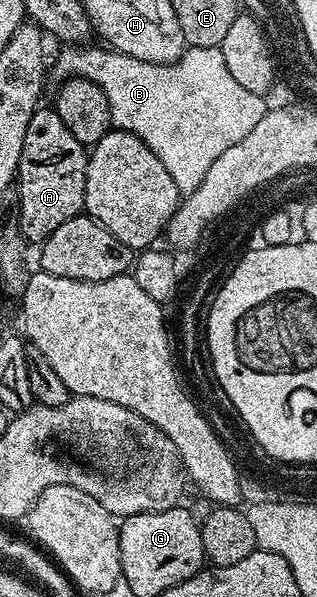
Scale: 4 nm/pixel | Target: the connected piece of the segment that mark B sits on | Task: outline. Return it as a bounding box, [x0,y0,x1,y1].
[57,44,267,196]

